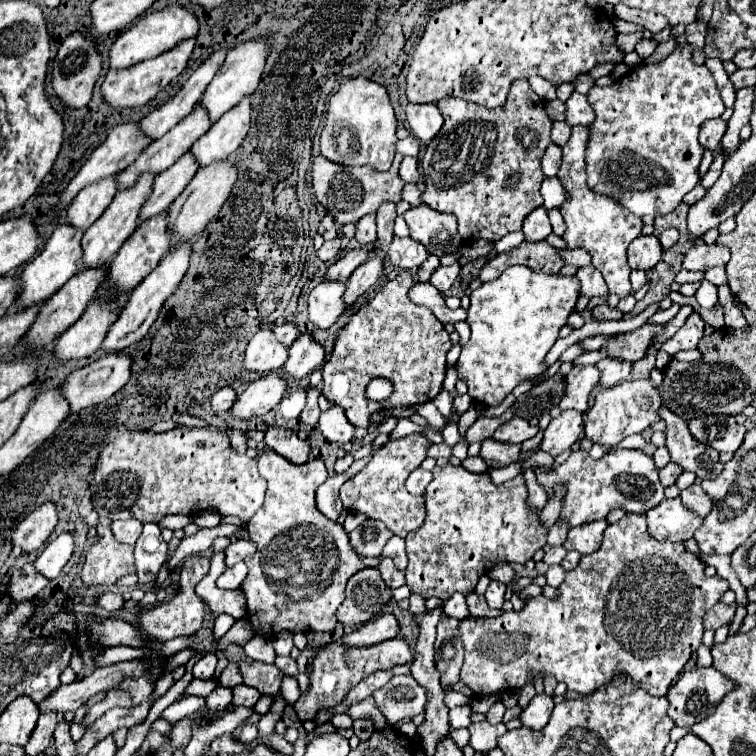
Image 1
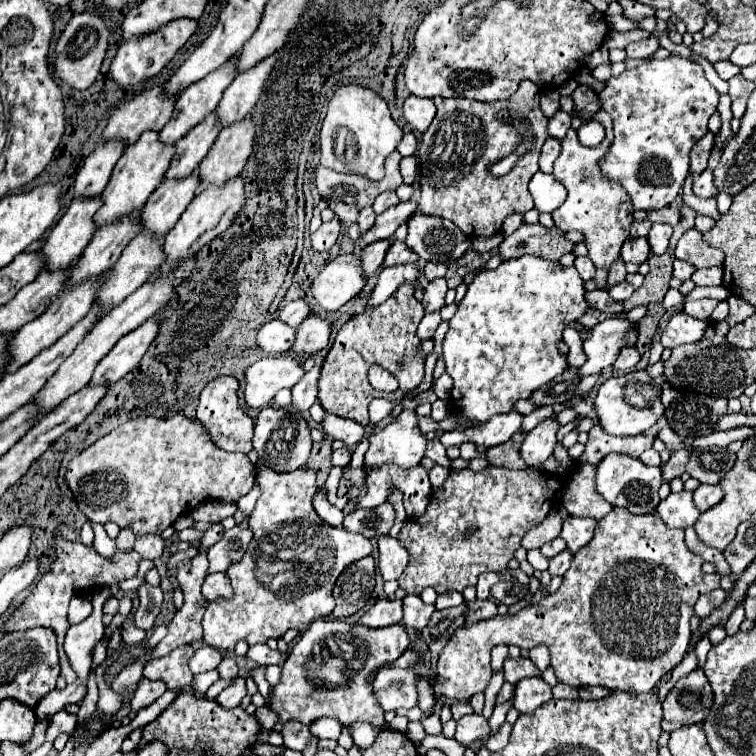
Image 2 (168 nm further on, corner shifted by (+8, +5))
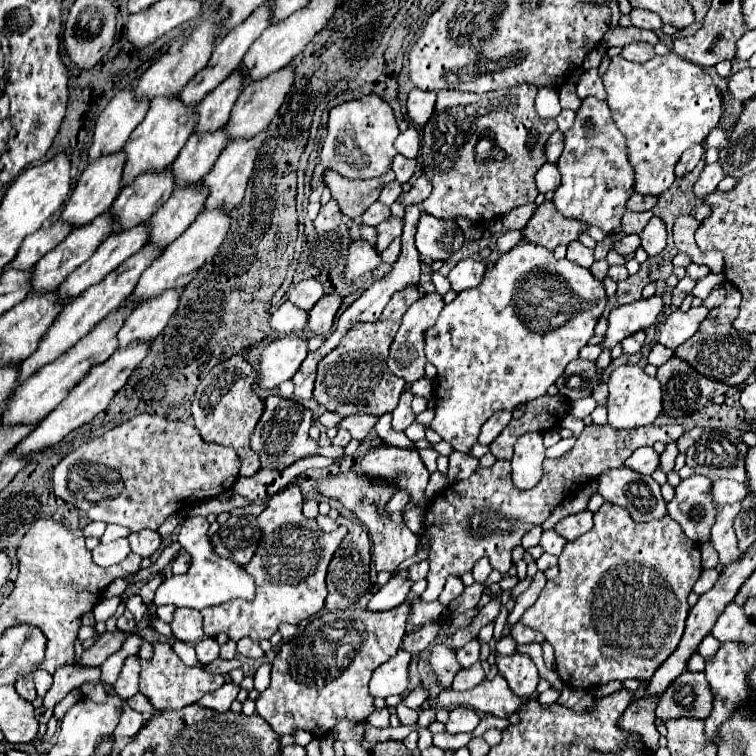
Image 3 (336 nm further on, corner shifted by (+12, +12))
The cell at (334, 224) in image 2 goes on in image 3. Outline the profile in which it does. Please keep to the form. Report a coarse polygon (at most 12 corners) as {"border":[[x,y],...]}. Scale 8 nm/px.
{"border":[[334,200],[324,204],[314,220],[318,234],[336,230],[342,212]]}

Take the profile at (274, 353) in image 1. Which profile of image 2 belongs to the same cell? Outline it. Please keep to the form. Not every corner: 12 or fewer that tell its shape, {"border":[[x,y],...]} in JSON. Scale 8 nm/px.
{"border":[[272,319],[258,333],[258,347],[286,353],[296,329]]}

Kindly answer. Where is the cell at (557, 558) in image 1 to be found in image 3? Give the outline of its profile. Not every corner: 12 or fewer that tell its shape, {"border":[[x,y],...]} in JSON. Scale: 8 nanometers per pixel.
{"border":[[554,530],[542,534],[544,552],[560,556],[566,540]]}

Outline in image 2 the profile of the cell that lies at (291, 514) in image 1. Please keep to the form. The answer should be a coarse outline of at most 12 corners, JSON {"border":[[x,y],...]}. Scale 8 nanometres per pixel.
{"border":[[264,471],[234,599],[206,605],[206,645],[304,631],[372,553],[328,527],[316,473]]}

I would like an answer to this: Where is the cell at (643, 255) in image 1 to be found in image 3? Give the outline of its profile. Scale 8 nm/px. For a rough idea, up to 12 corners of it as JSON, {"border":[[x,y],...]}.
{"border":[[628,234],[614,242],[614,250],[622,256],[640,248],[640,236]]}

